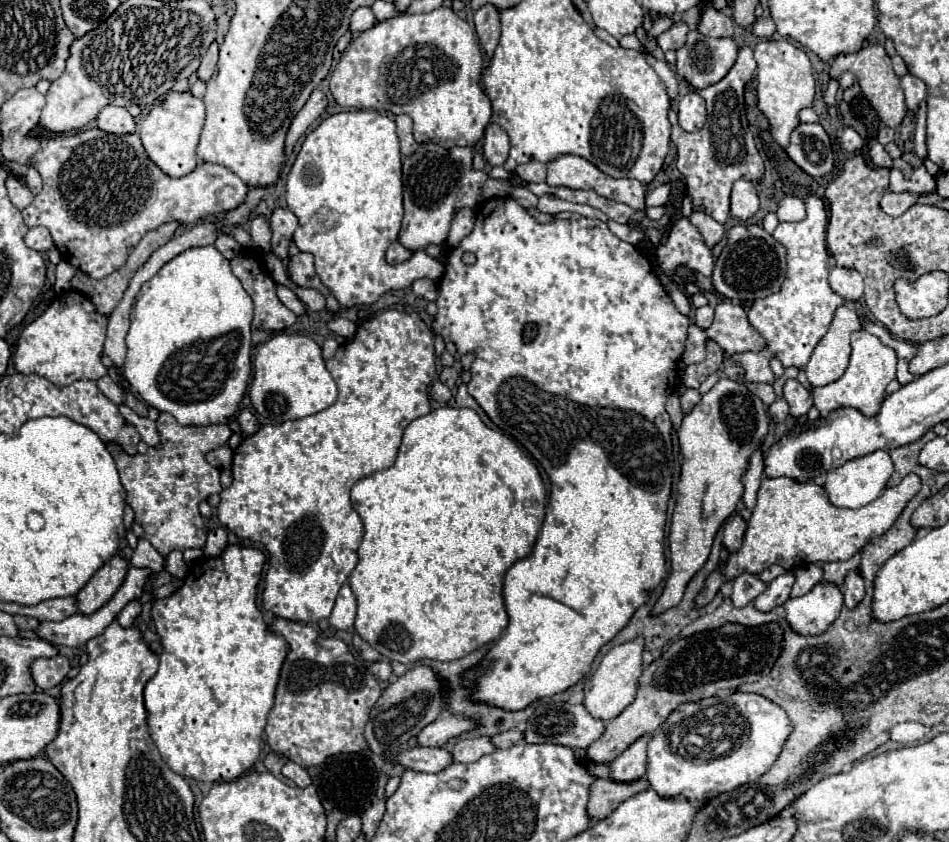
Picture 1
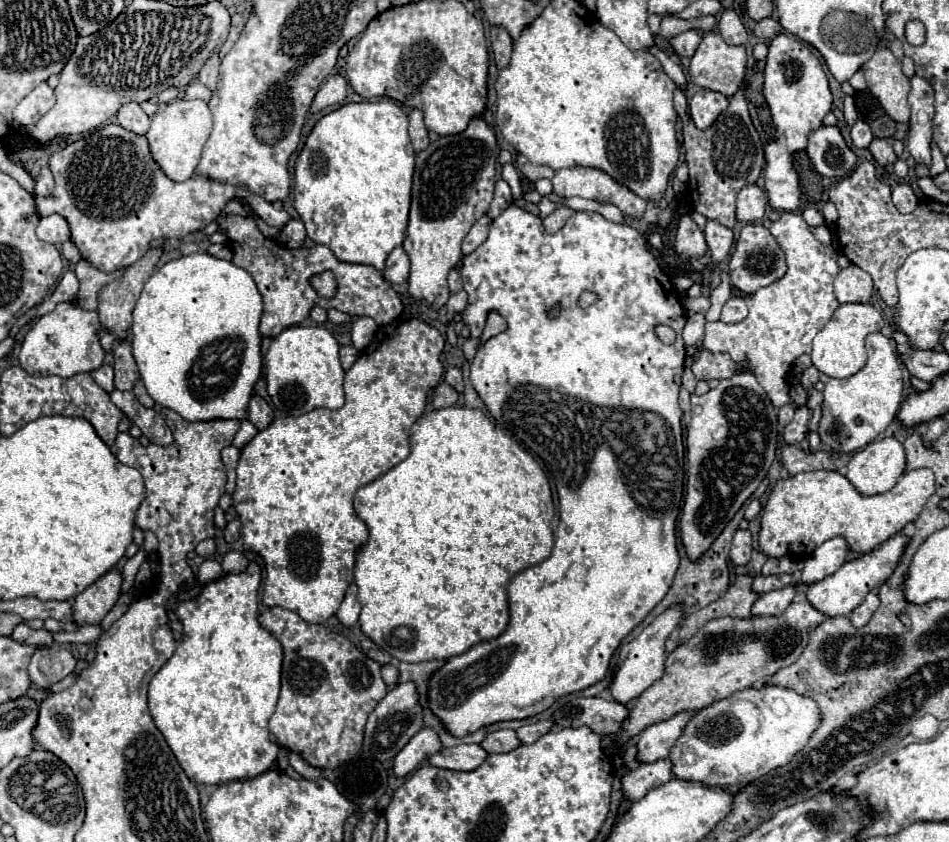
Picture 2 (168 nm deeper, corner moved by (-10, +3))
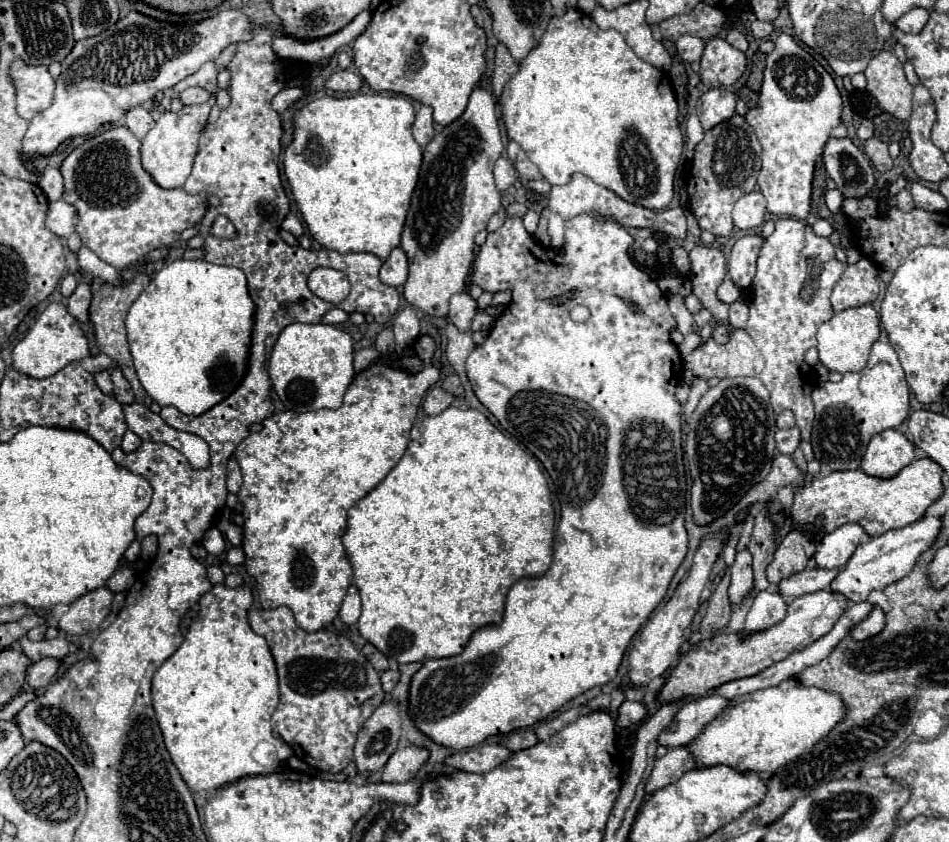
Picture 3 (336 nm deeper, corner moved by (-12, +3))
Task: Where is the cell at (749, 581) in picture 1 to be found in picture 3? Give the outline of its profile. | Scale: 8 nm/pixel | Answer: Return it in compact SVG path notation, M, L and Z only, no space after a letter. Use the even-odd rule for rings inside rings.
M805 569L779 583L779 593L785 597L801 597L821 589L829 589L829 583L837 575L837 569Z

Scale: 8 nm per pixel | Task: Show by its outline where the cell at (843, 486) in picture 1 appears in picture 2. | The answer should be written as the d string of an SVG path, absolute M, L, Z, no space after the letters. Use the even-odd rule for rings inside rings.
M883 437L857 451L847 465L847 479L863 495L889 491L905 473L905 449L895 437Z

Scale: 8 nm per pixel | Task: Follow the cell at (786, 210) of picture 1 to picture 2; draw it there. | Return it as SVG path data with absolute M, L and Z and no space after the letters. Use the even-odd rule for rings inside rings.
M807 207L805 211L803 211L803 219L807 221L807 225L809 227L817 227L817 225L821 225L825 219L823 219L823 215L815 209L815 207Z

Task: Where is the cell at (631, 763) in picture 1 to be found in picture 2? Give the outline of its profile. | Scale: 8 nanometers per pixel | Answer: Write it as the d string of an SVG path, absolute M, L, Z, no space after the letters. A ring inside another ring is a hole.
M681 711L673 715L667 721L653 723L645 727L637 737L635 745L639 749L637 759L641 763L653 763L659 759L665 759L669 755L669 749L675 745L675 741L681 737L687 721L695 715L697 711Z

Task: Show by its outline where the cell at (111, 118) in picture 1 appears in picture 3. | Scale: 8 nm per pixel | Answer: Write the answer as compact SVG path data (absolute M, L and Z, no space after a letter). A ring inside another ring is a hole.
M137 105L137 107L131 107L131 109L127 111L125 125L131 129L131 133L133 133L137 139L143 139L143 137L153 129L155 121L153 121L149 109L145 109L143 105Z

